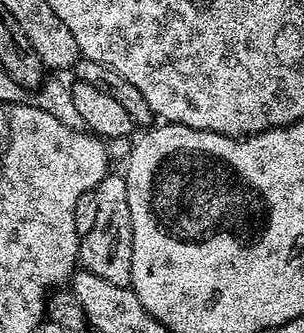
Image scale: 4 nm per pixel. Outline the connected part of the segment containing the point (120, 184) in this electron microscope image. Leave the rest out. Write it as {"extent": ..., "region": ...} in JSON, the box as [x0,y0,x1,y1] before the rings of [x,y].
{"extent":[79,171,133,285],"region":[[[110,171],[106,173],[105,178],[98,183],[95,190],[95,199],[97,201],[97,217],[95,223],[91,226],[91,231],[87,231],[79,241],[79,265],[82,270],[91,275],[99,275],[99,279],[107,279],[107,283],[116,285],[129,285],[131,279],[131,251],[133,250],[133,228],[131,227],[131,207],[127,203],[127,183],[120,172]]]}

